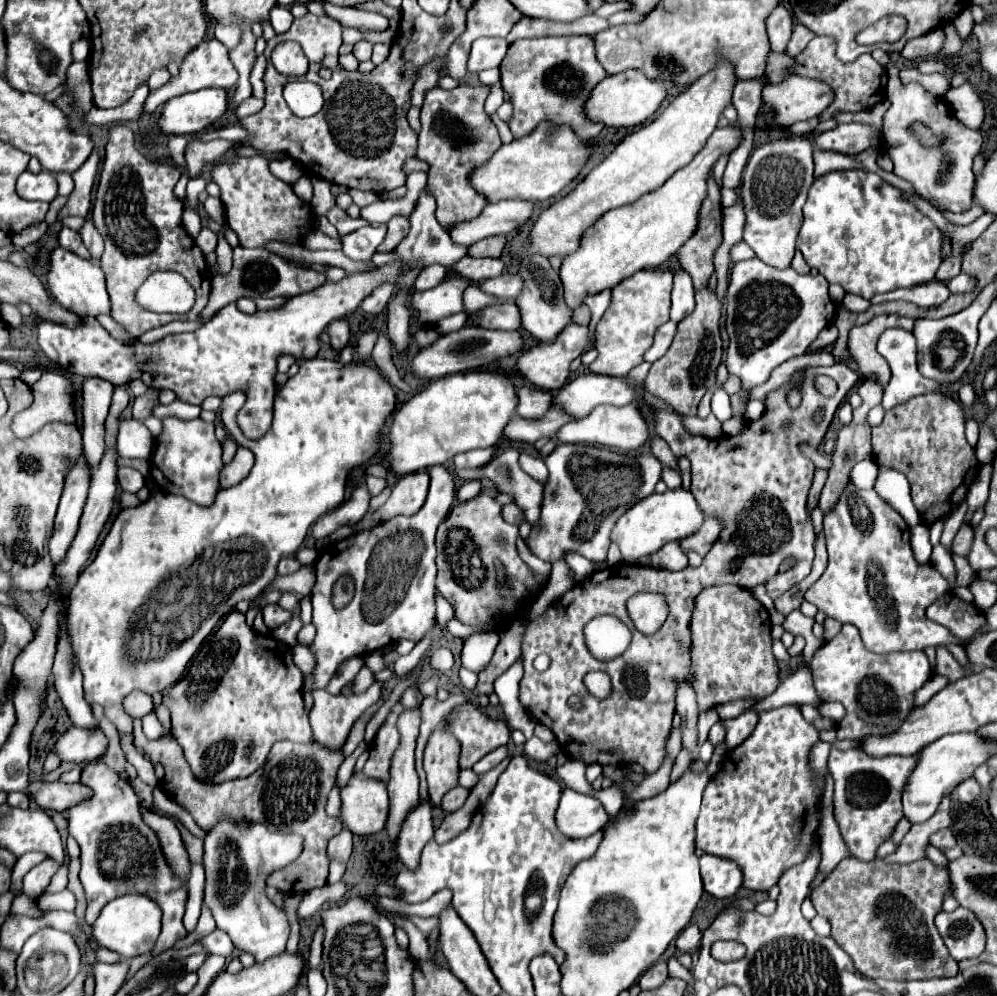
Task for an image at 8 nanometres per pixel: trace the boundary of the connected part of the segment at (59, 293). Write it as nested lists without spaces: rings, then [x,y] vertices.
[[[57,246],[49,256],[47,270],[47,290],[55,302],[75,314],[109,314],[109,294],[105,290],[105,276],[97,260],[83,260],[69,250]]]

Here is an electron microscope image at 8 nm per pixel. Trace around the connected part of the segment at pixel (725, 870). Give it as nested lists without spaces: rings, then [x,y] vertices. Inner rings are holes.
[[[703,854],[701,858],[701,878],[703,888],[715,898],[731,898],[743,884],[743,876],[739,866],[731,860],[723,860],[719,856]]]

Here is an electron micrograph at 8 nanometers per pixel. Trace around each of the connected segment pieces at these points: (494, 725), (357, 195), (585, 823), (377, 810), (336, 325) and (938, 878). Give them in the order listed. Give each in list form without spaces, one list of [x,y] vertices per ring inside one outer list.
[[[473,704],[455,706],[445,718],[445,728],[461,742],[461,768],[473,768],[477,760],[506,745],[511,737],[505,720],[488,718]]]
[[[349,190],[349,194],[351,194],[351,198],[353,198],[353,202],[359,206],[359,208],[363,208],[363,206],[367,206],[367,204],[373,204],[375,200],[379,200],[379,194],[375,194],[375,192],[361,192],[361,190]]]
[[[566,787],[562,791],[555,820],[565,836],[583,838],[601,830],[609,816],[599,800]]]
[[[353,776],[341,790],[339,820],[357,836],[377,834],[385,828],[389,798],[385,784]]]
[[[333,320],[329,326],[327,326],[327,334],[329,334],[329,340],[331,340],[331,346],[341,350],[347,342],[349,342],[349,324],[347,320]]]
[[[845,858],[827,876],[827,880],[811,892],[811,902],[823,918],[831,922],[831,938],[851,956],[855,968],[867,978],[885,980],[923,980],[955,976],[959,966],[949,956],[933,918],[941,910],[943,896],[949,886],[947,870],[937,868],[929,858],[911,864],[887,864],[885,860],[863,862],[859,858]]]

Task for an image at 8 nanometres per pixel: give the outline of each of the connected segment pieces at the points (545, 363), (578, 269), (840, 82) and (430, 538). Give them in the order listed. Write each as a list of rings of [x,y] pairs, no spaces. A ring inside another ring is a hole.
[[[569,324],[567,328],[563,328],[555,340],[551,342],[539,342],[537,346],[533,346],[531,350],[523,352],[519,358],[517,358],[517,372],[527,378],[533,386],[541,388],[541,390],[549,390],[549,392],[555,392],[559,390],[565,380],[567,380],[567,374],[569,374],[569,364],[583,352],[585,344],[587,344],[587,334],[589,334],[589,328],[587,326],[577,326],[577,324]]]
[[[729,124],[727,128],[717,128],[701,152],[695,158],[677,170],[661,188],[641,196],[637,202],[613,208],[605,212],[591,228],[583,232],[579,248],[563,258],[559,276],[565,290],[565,304],[569,310],[577,310],[587,296],[613,288],[621,280],[633,276],[645,268],[657,268],[669,260],[679,246],[695,232],[693,218],[697,222],[699,204],[705,196],[705,178],[711,172],[713,164],[723,152],[731,152],[739,144],[739,128]]]
[[[815,36],[807,48],[793,58],[795,64],[789,68],[789,72],[793,72],[795,76],[803,76],[803,78],[813,78],[813,80],[821,80],[825,82],[835,98],[833,102],[819,114],[819,122],[831,120],[837,112],[863,112],[863,110],[871,110],[875,108],[879,102],[883,102],[887,98],[887,72],[881,64],[877,64],[871,56],[859,56],[855,62],[851,64],[839,64],[839,60],[835,60],[835,42],[831,38],[825,36]]]
[[[445,466],[431,468],[429,476],[431,476],[429,496],[417,514],[395,516],[371,530],[355,532],[353,536],[327,546],[319,554],[319,558],[315,562],[317,582],[311,592],[311,600],[313,600],[313,620],[311,622],[317,628],[317,636],[311,644],[311,654],[315,656],[315,668],[311,672],[311,676],[313,676],[311,690],[305,690],[305,694],[315,692],[315,690],[325,690],[331,676],[335,674],[335,668],[349,656],[363,656],[367,652],[379,650],[379,648],[387,646],[389,642],[397,642],[397,640],[419,642],[435,628],[435,624],[437,624],[437,620],[435,620],[435,574],[437,574],[435,532],[455,500],[457,486],[455,486],[455,476]],[[341,574],[353,576],[355,596],[345,608],[335,610],[331,604],[331,588]]]

